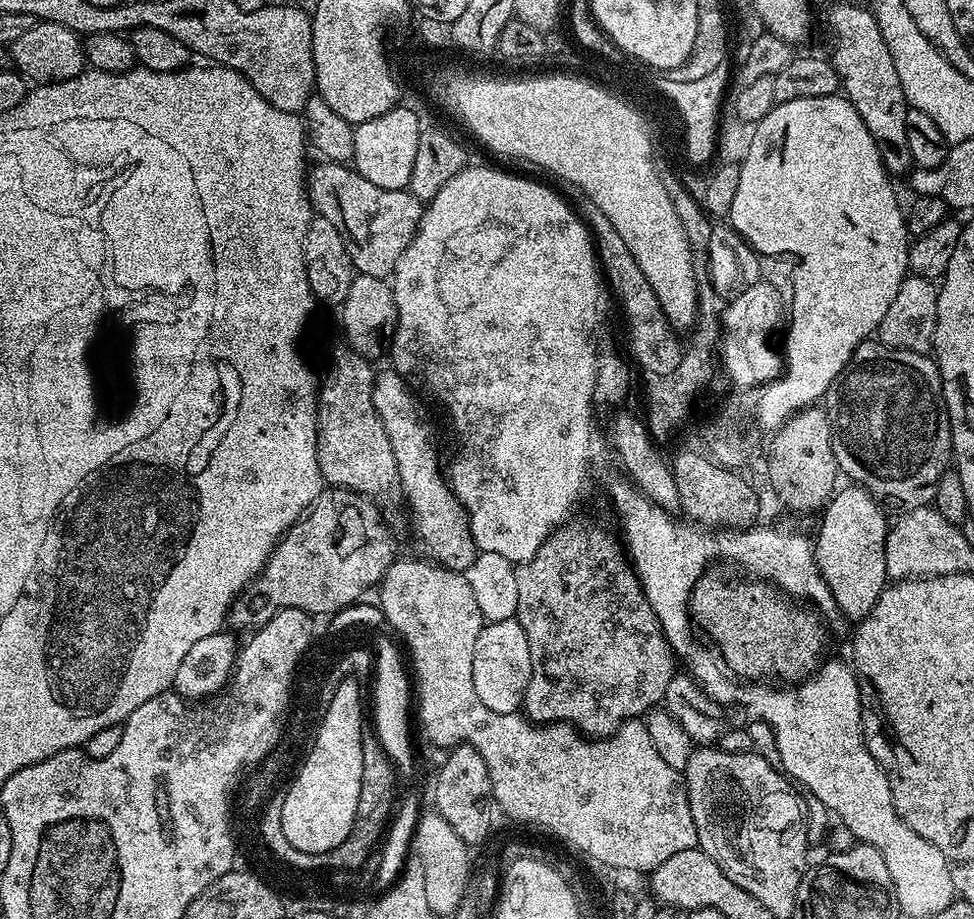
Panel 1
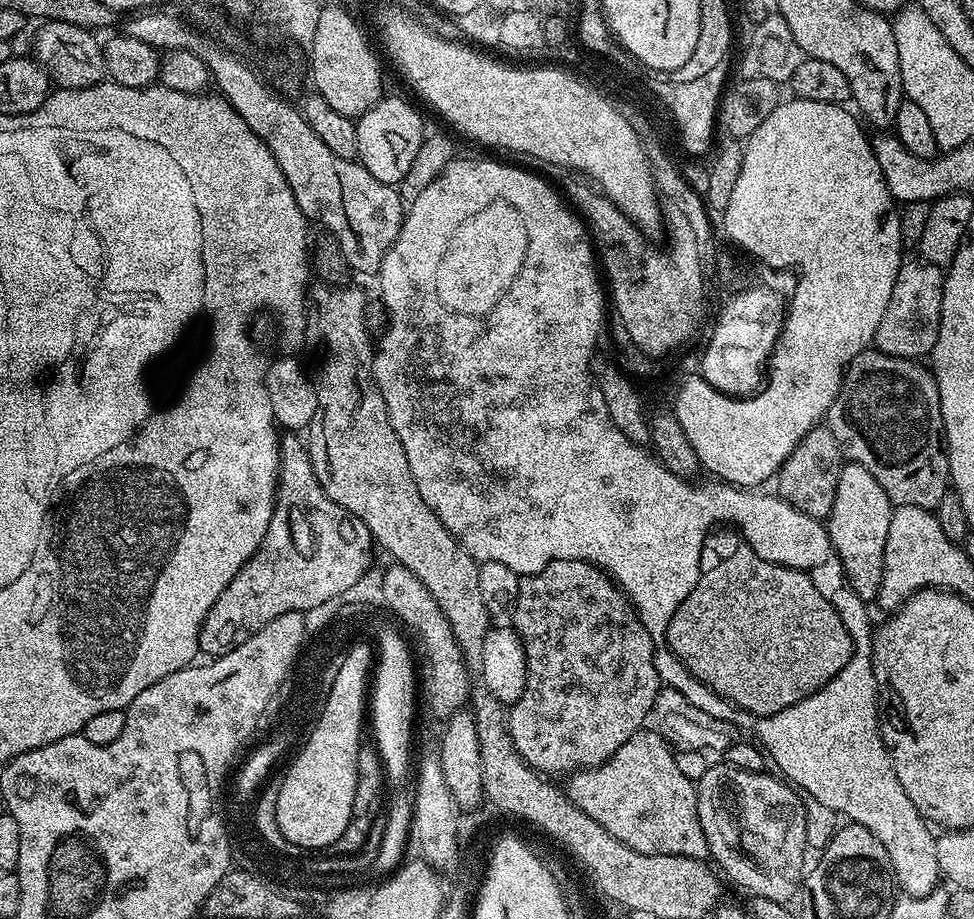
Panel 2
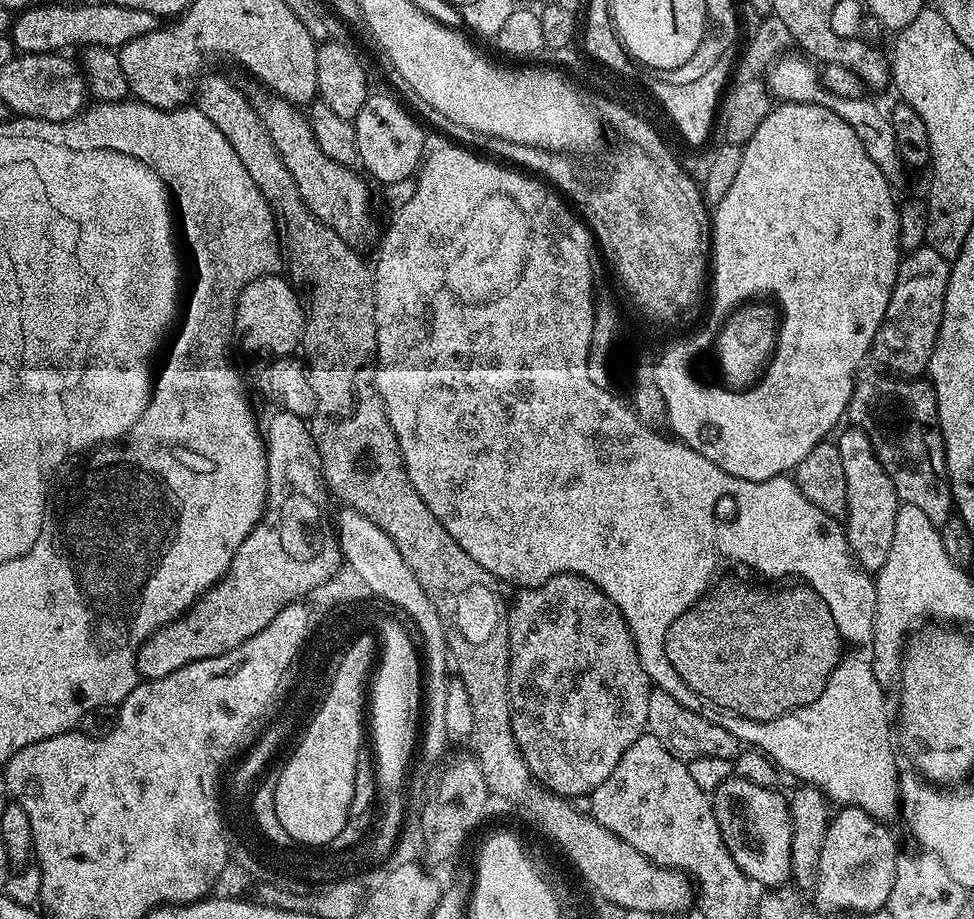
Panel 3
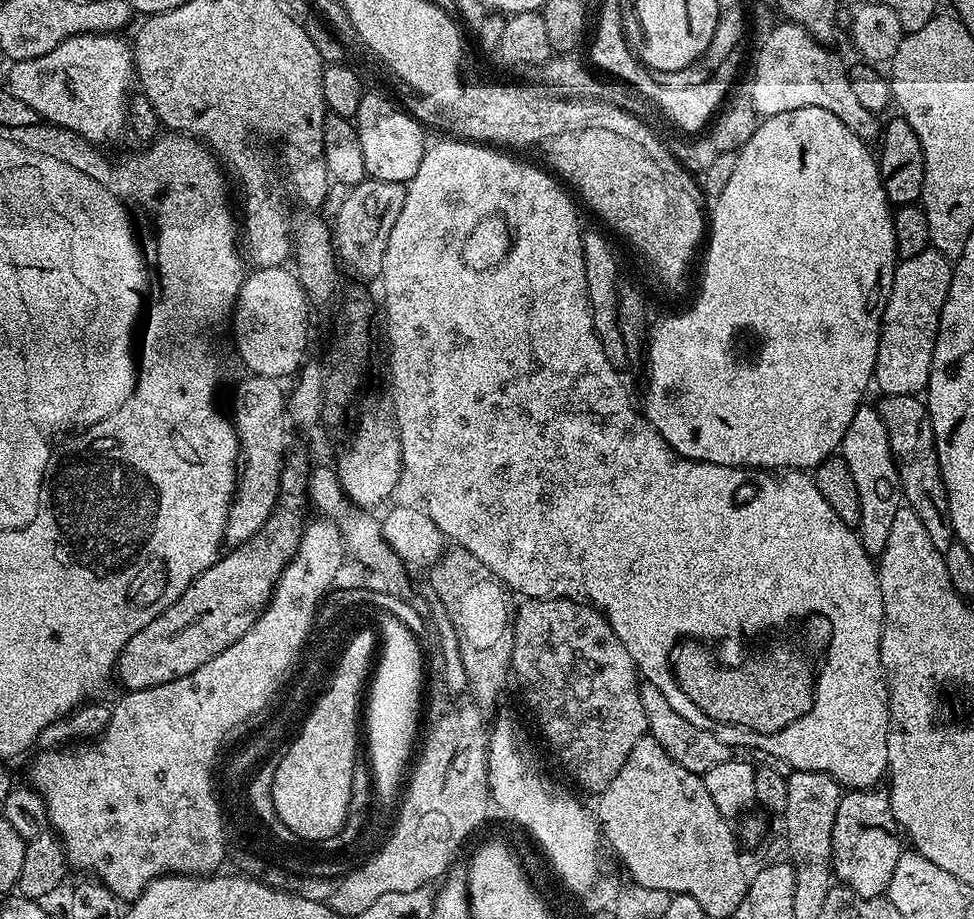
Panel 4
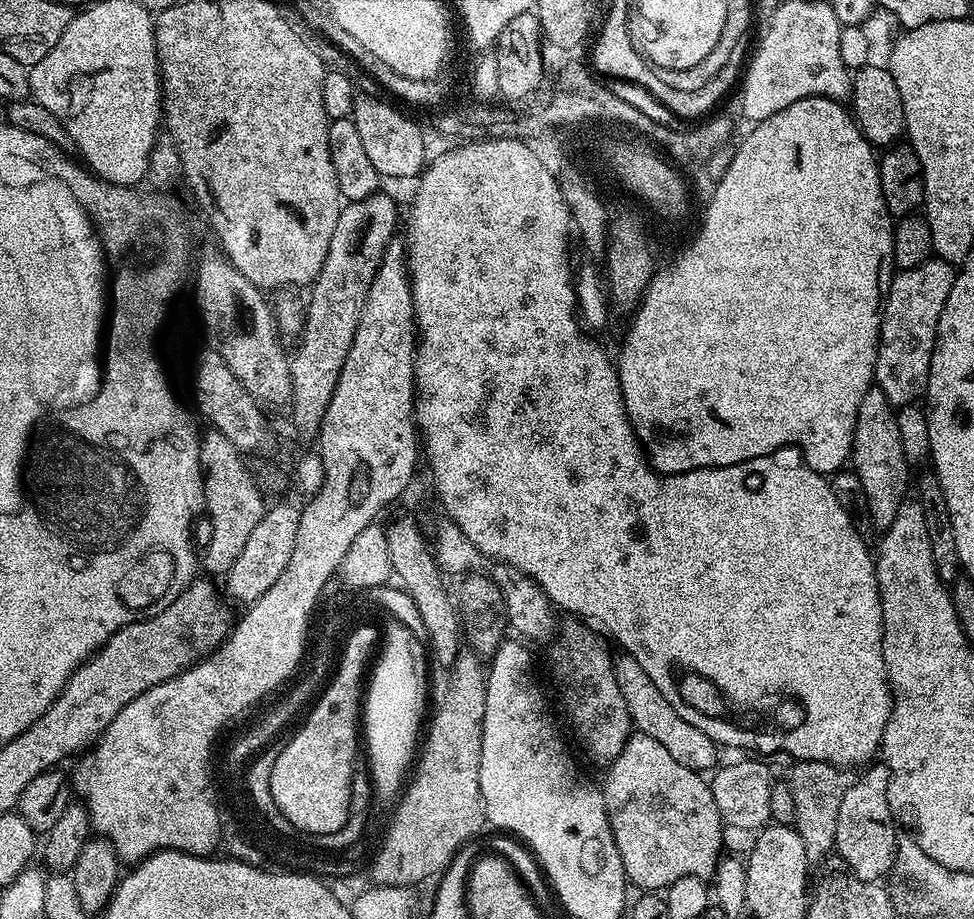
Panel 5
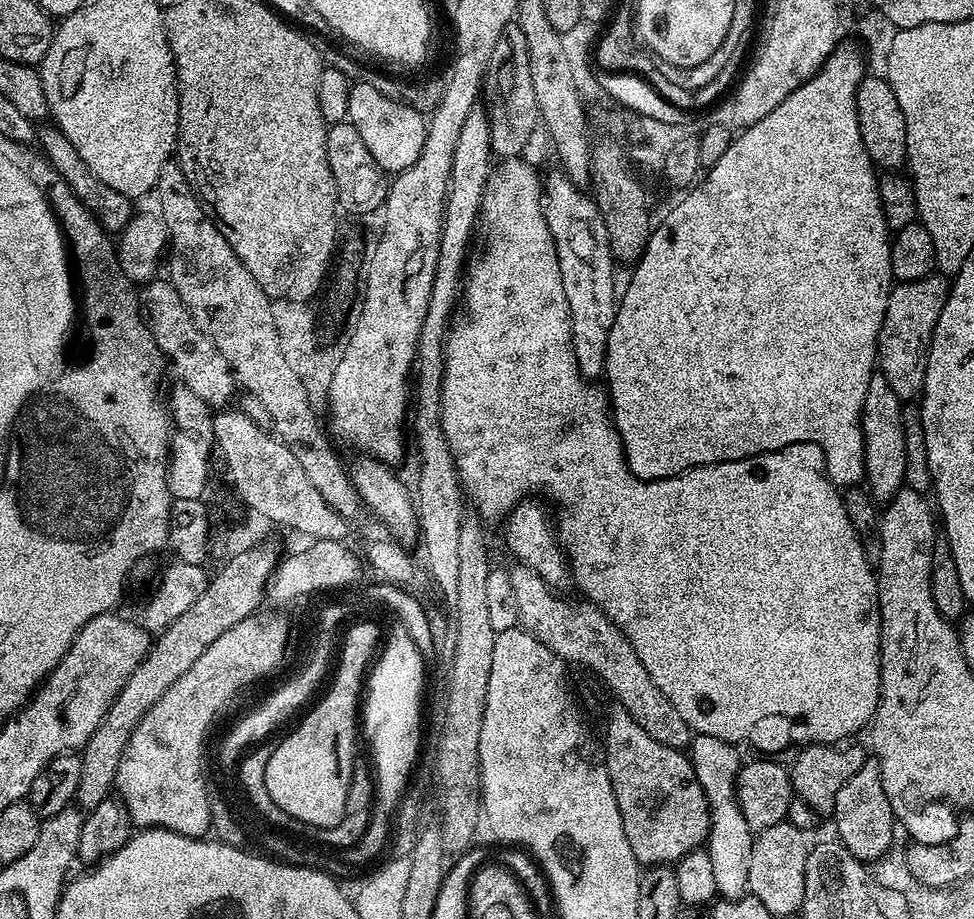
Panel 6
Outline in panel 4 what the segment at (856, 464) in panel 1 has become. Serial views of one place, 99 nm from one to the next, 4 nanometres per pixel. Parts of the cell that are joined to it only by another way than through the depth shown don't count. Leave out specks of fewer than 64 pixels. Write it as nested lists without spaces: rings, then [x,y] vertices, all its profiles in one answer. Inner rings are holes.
[[[919,395],[884,396],[878,407],[890,438],[890,450],[900,475],[900,491],[907,507],[913,508],[930,534],[930,542],[943,554],[954,541],[948,495],[942,482],[936,453],[934,426],[930,422],[927,403]]]

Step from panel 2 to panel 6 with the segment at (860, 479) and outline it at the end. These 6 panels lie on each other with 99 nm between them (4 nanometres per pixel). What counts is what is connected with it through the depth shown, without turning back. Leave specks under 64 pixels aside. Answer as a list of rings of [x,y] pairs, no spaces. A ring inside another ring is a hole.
[[[874,374],[870,378],[870,386],[866,386],[866,398],[864,399],[864,409],[860,415],[860,429],[864,432],[864,480],[867,491],[870,493],[877,505],[887,505],[888,501],[900,493],[900,489],[905,487],[904,475],[908,472],[908,440],[904,437],[904,408],[900,396],[894,394],[890,382],[879,374]]]

